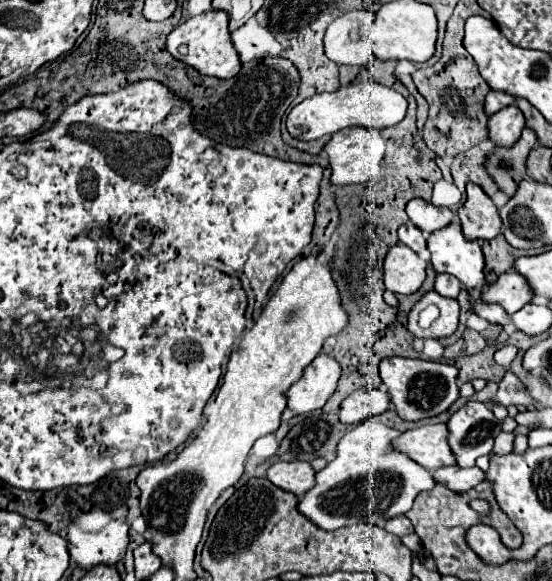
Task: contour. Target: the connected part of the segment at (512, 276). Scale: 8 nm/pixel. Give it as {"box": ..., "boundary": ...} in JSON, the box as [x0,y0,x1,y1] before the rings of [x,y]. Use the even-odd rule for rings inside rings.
{"box":[483,270,533,314],"boundary":[[[517,270],[505,272],[499,276],[497,282],[493,282],[485,292],[483,300],[501,304],[509,314],[521,310],[525,304],[529,304],[533,298],[533,290],[525,276],[521,276]]]}

